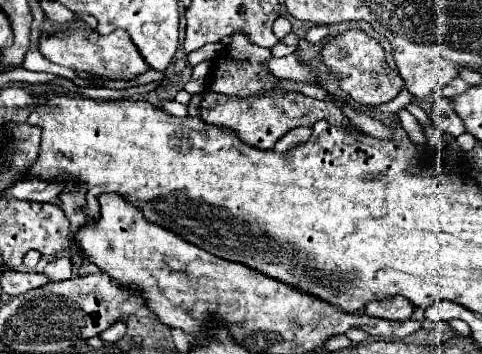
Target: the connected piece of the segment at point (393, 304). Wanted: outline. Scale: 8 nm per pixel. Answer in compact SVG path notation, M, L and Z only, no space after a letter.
M392 296L386 300L370 302L366 306L366 314L384 320L408 320L414 312L414 306L404 296Z

